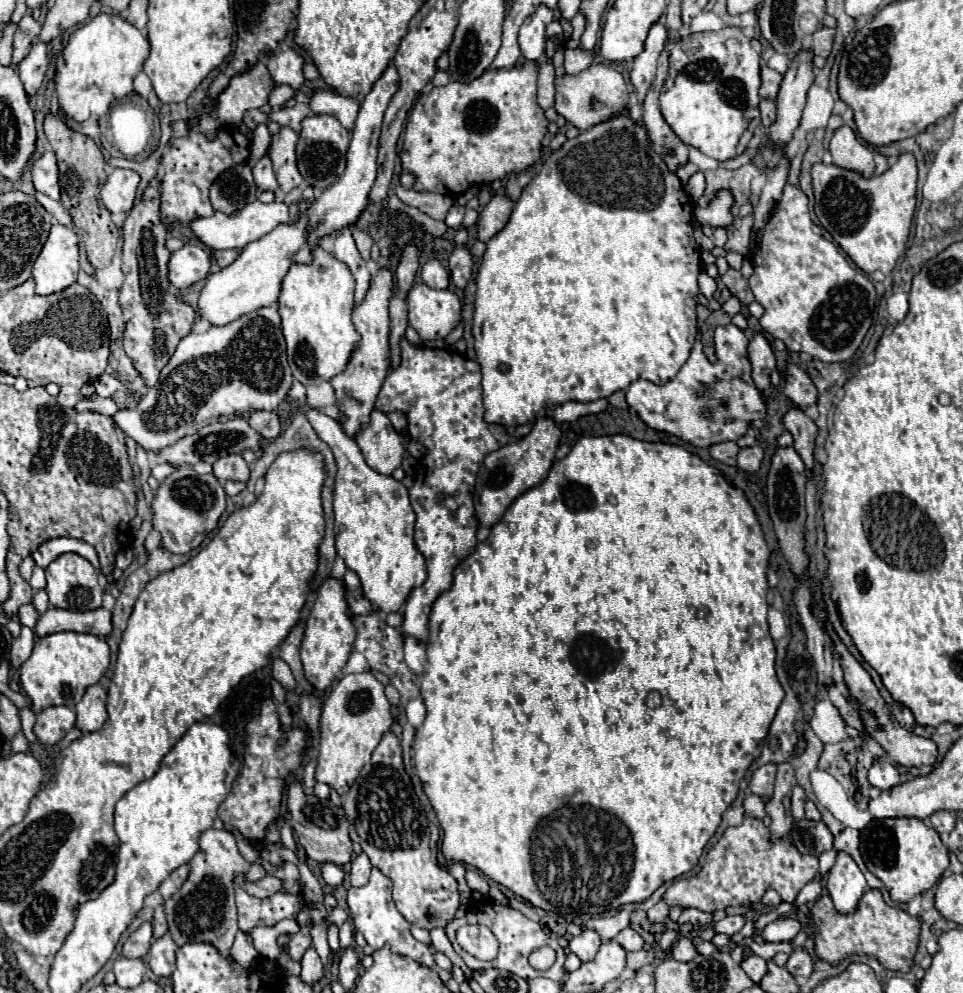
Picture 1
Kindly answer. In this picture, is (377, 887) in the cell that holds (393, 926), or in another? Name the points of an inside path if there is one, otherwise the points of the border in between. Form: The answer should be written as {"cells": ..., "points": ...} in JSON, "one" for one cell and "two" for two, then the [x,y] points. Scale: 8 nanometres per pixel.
{"cells":"one","points":[[390,920]]}

